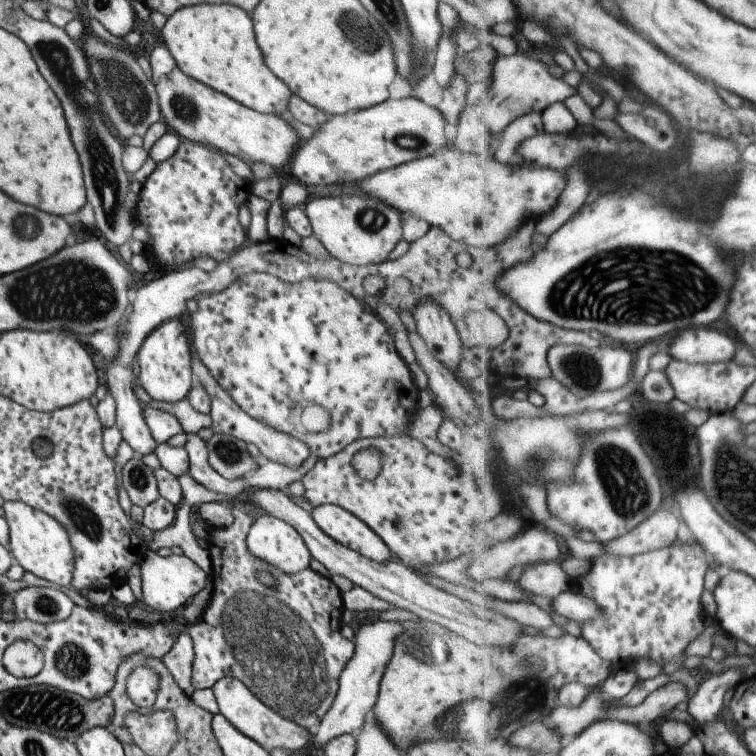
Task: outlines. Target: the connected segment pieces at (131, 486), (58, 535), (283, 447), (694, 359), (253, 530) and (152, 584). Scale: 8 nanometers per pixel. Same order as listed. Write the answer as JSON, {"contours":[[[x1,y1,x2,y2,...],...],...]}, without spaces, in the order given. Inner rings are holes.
{"contours":[[[134,456,122,466,118,477,132,504,144,508,159,497,155,471,148,468,140,456]],[[22,500,4,501,3,508,4,518,10,528,10,542,7,549,13,557,14,564,19,564,25,572,44,578,48,582,55,582,60,586,72,584,72,574,76,570,74,550,64,526,50,514,32,508]],[[192,354,192,358,190,358,190,368,192,368,194,383,202,386,209,396,210,418,212,418,212,426,209,428,214,434,224,432,224,434,230,434,230,436,243,440,245,443,256,444,258,450,261,452,261,456,265,460,272,460,289,468,299,468,308,459,311,452,304,442,289,434,284,434,284,432,278,432,278,430,266,426,264,422,258,422,258,420,254,420,254,418,248,416,247,411,242,410,240,405,236,404,235,400,232,400,230,394,224,392,223,388,220,388,220,384,214,380,214,376,212,376,210,370,204,366,204,363,200,360,198,355]],[[692,328,692,332,682,332,669,350,675,359,690,364,732,362,738,354,738,344,726,332]],[[260,516,252,523,246,536,246,548,252,556,286,574,310,569,312,556,301,534,275,516]],[[148,549,144,552,144,560,138,566,142,578,142,601,148,610,158,613,170,612,183,606,193,597,204,590,208,582,208,574,204,572,193,560,185,555,173,555,170,553,156,553]]]}

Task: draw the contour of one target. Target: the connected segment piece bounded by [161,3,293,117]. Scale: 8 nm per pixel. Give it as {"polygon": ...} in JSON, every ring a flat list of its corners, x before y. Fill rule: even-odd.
{"polygon":[[199,3,193,6,184,6,184,8,178,8,174,14,167,17,161,32,166,48,184,74,202,84,207,84,210,88,225,94,228,98,232,98,232,100,236,100,236,102,240,102,240,104,256,112,274,114,274,116,280,117,287,115,288,100,290,100,293,92,284,82,276,78,266,66,262,51,256,42,251,15,240,6,230,3]]}

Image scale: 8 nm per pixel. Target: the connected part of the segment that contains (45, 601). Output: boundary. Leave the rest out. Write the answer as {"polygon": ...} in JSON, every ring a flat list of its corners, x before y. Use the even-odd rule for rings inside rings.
{"polygon":[[49,587,22,588,12,598,16,618,46,624,66,620,76,606,64,592]]}

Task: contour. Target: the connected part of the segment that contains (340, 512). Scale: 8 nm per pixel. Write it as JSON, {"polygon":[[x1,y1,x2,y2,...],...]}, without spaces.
{"polygon":[[322,504,322,506,314,507,311,514,316,526,324,534,360,552,368,560,382,563,392,558,386,542,368,524,364,524,360,518,344,510,342,506]]}

